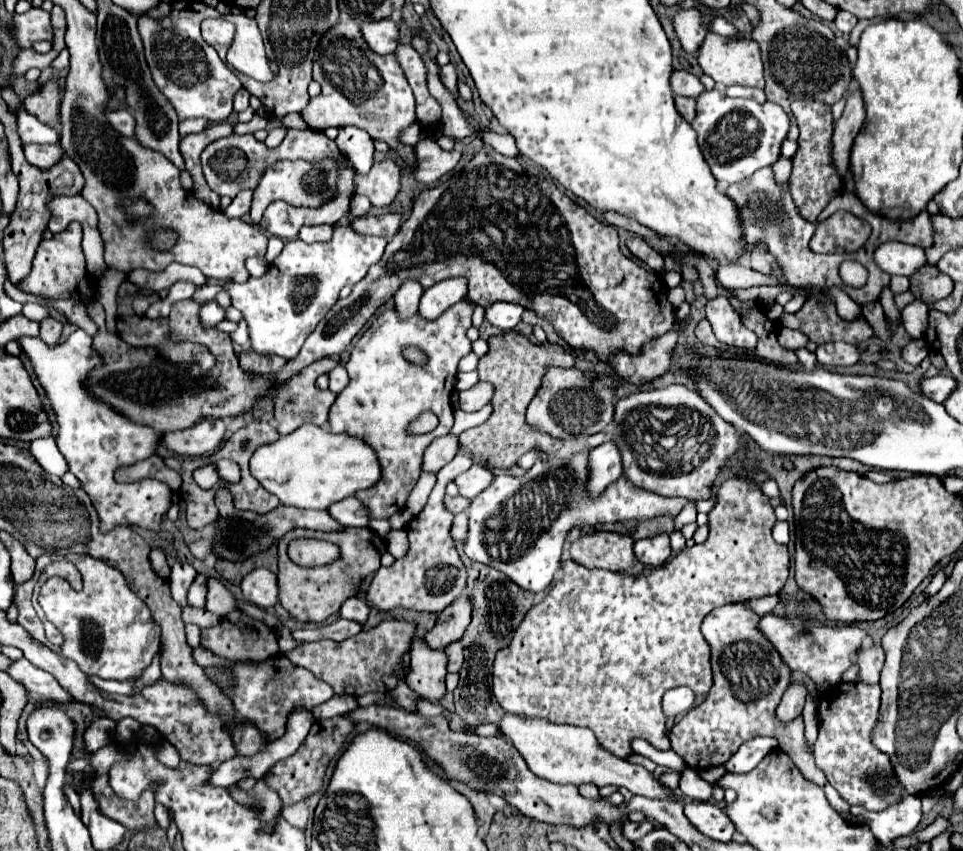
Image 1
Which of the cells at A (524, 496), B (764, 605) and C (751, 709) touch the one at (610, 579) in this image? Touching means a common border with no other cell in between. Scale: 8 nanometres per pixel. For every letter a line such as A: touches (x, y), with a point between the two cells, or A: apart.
A: touches (713, 504)
B: touches (761, 597)
C: touches (707, 641)

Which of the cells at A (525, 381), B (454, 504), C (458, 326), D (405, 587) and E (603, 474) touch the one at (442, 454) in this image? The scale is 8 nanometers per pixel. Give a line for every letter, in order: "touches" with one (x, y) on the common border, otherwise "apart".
A: touches (459, 443)
B: apart
C: touches (429, 445)
D: touches (448, 462)
E: apart

